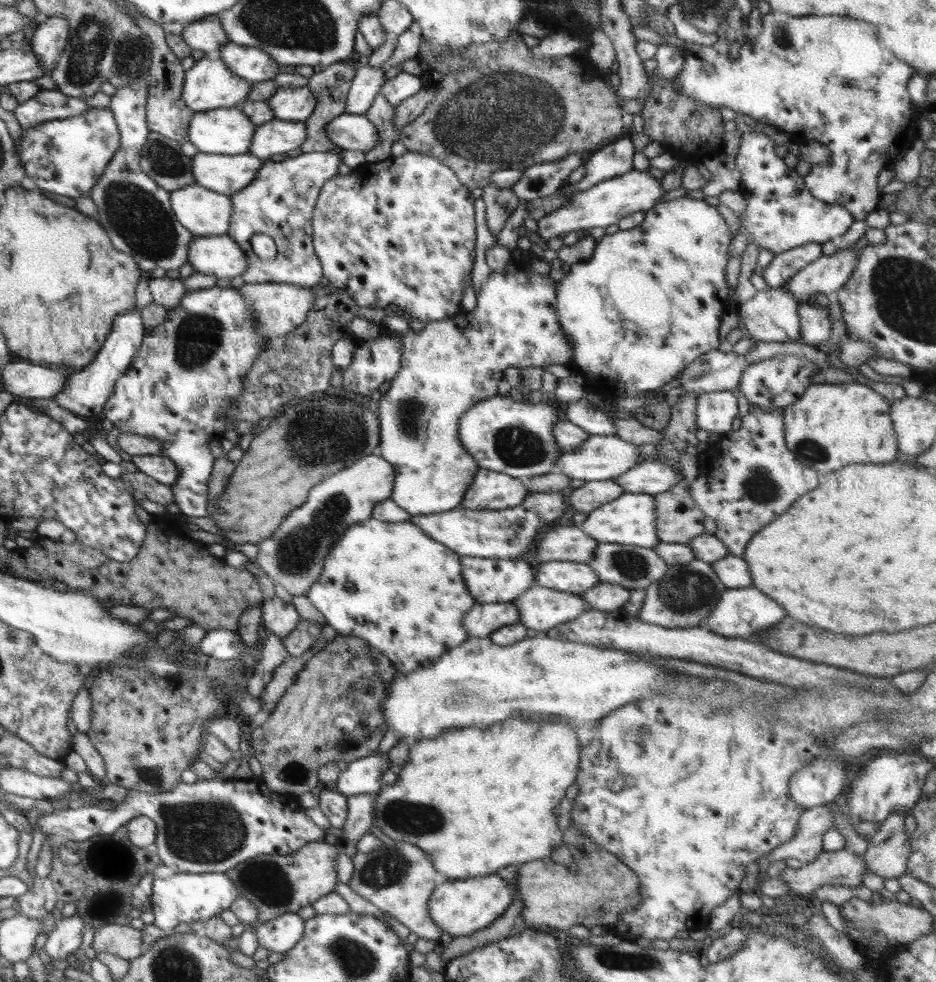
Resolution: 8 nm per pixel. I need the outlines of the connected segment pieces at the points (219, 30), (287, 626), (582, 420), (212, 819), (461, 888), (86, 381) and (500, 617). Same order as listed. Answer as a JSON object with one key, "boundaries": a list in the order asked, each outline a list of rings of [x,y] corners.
{"boundaries":[[[[217,15],[185,25],[180,35],[191,49],[198,49],[209,55],[217,54],[229,43]]],[[[276,596],[263,601],[261,611],[263,630],[278,636],[279,639],[290,635],[301,620],[294,605],[287,604]]],[[[587,399],[569,402],[563,407],[564,418],[586,430],[591,435],[615,435],[616,427],[600,408],[595,408]]],[[[202,779],[194,783],[178,782],[168,793],[150,794],[137,790],[127,790],[127,799],[115,809],[99,806],[86,806],[77,809],[64,808],[40,817],[36,824],[43,833],[61,834],[68,840],[83,841],[96,835],[107,835],[120,829],[136,817],[148,816],[156,825],[157,835],[153,842],[157,846],[157,855],[166,866],[180,873],[224,873],[228,869],[248,861],[259,854],[285,855],[301,849],[309,842],[316,842],[323,837],[324,830],[315,825],[304,813],[306,808],[299,805],[298,799],[288,798],[269,790],[264,782],[257,779],[223,780]]],[[[496,873],[448,879],[436,885],[428,902],[429,917],[452,938],[468,936],[492,924],[514,902],[513,887]]],[[[131,310],[117,317],[104,348],[97,353],[88,366],[69,376],[64,388],[53,396],[56,404],[82,418],[93,417],[94,414],[103,412],[115,382],[130,368],[144,337],[145,330],[139,310]]],[[[513,601],[476,603],[465,614],[464,629],[468,637],[489,638],[496,630],[520,622],[522,618]]]]}

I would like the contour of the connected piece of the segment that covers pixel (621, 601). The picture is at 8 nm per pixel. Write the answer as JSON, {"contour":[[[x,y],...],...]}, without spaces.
{"contour":[[[604,582],[578,595],[590,609],[611,611],[625,606],[630,598],[630,588]]]}

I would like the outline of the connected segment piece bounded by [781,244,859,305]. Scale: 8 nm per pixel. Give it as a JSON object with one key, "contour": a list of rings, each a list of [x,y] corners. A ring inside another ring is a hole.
{"contour":[[[852,245],[832,255],[822,255],[791,276],[781,288],[795,296],[797,303],[808,302],[814,294],[830,294],[844,287],[853,276],[859,253]]]}

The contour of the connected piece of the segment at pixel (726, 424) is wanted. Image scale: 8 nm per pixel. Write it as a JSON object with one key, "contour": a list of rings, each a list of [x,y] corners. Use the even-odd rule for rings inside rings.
{"contour":[[[716,390],[697,395],[696,403],[696,426],[700,430],[706,430],[708,433],[717,432],[719,434],[729,433],[732,429],[732,423],[741,416],[737,396],[731,390]]]}

